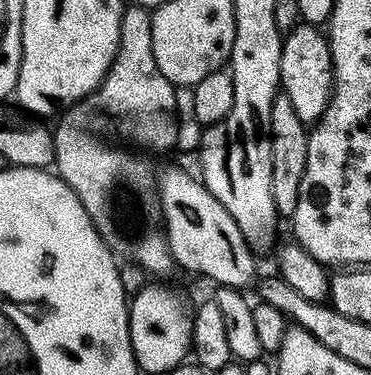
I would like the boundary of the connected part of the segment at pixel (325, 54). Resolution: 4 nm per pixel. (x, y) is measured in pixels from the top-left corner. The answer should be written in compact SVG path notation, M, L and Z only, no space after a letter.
M300 22L283 36L279 86L282 95L287 96L289 102L293 102L293 110L297 110L297 118L301 118L304 125L314 125L325 110L333 87L331 48L327 45L326 35L316 25Z

